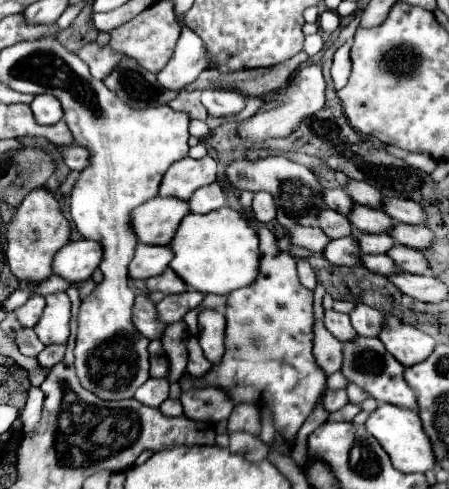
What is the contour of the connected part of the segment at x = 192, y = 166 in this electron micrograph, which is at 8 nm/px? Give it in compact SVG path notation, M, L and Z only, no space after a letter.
M204 156L200 160L182 158L168 168L160 184L160 196L174 196L180 200L188 200L198 188L216 182L218 164L212 156Z

